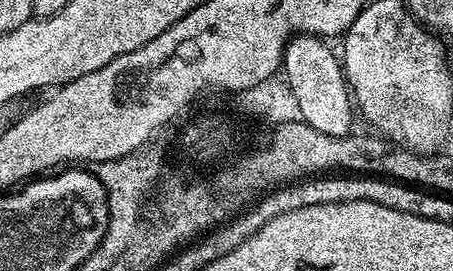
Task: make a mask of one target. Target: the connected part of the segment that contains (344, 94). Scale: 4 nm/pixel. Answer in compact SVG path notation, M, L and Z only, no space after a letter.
M291 37L286 42L284 74L300 105L302 120L324 135L340 137L351 132L350 124L354 117L356 121L356 109L339 54L326 45L329 44L321 37Z

